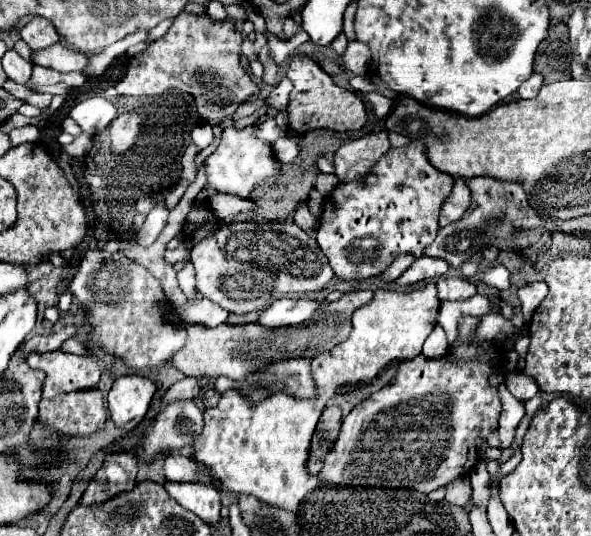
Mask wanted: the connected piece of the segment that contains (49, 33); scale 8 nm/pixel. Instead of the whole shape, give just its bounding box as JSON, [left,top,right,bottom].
[21,16,59,50]

